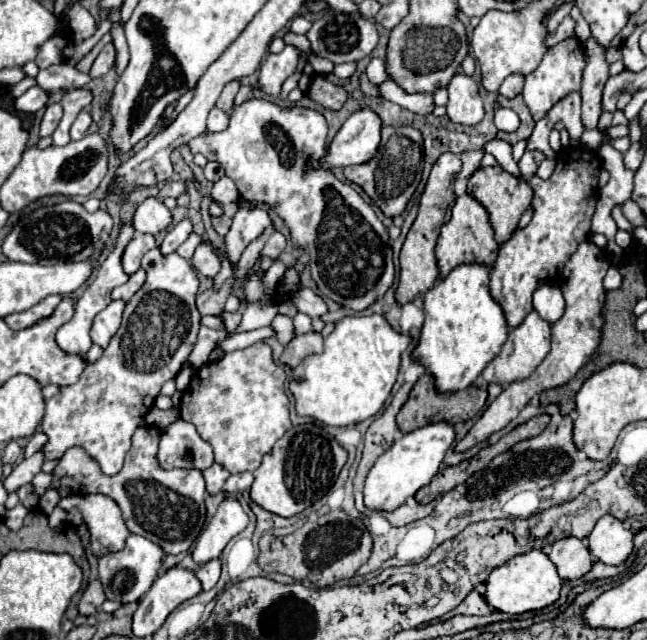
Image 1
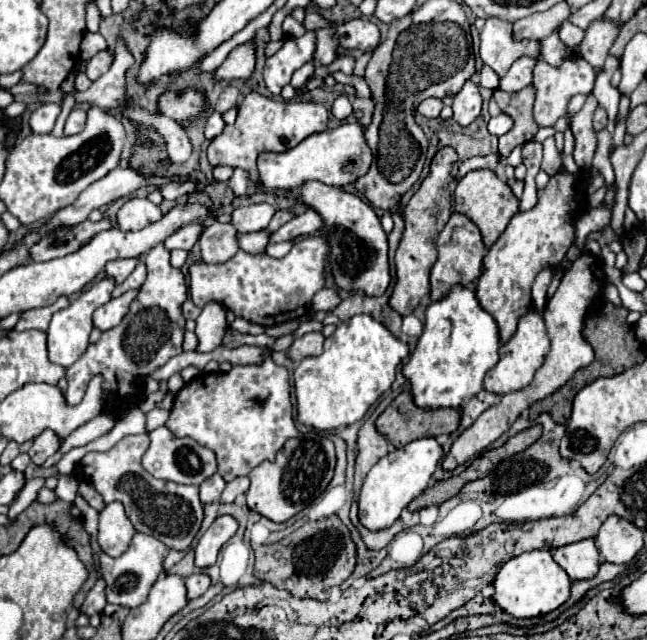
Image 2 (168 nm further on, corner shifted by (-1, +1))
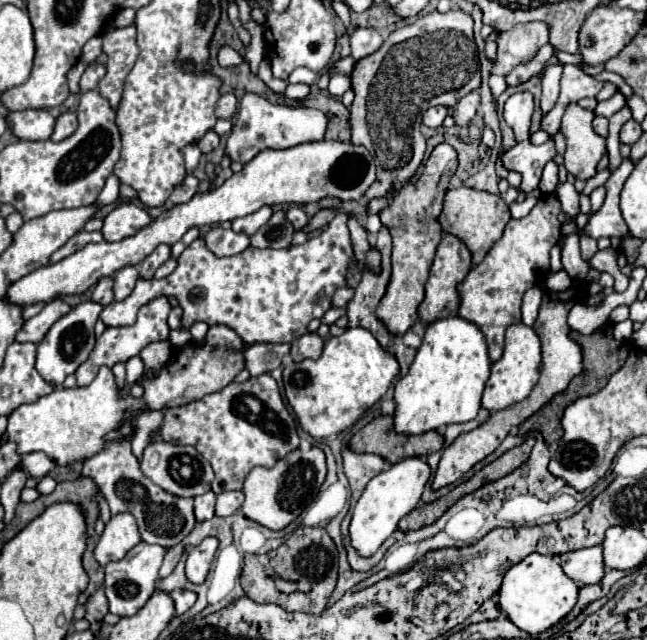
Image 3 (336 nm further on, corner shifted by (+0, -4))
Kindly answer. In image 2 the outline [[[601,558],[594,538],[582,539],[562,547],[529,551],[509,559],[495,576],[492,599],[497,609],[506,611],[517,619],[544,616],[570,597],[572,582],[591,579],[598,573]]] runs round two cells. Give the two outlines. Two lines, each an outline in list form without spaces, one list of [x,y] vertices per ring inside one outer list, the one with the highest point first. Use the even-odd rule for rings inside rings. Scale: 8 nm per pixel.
[[[594,538],[582,539],[549,550],[554,562],[562,567],[571,582],[591,579],[598,573],[601,558]]]
[[[543,548],[509,559],[499,569],[492,585],[495,587],[492,599],[497,609],[526,620],[528,617],[544,616],[563,605],[570,597],[572,582],[562,567],[554,562],[550,550]]]

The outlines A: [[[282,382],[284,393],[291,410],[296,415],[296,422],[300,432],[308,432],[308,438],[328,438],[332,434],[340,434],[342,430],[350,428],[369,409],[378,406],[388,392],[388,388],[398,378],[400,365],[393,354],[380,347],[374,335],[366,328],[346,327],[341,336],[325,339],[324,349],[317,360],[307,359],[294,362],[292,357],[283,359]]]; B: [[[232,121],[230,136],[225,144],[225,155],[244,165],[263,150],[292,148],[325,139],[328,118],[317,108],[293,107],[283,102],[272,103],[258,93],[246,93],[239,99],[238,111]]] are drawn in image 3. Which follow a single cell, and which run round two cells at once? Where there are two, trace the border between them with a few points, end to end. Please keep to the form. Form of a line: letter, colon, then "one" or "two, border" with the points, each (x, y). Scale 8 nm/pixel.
A: one
B: one

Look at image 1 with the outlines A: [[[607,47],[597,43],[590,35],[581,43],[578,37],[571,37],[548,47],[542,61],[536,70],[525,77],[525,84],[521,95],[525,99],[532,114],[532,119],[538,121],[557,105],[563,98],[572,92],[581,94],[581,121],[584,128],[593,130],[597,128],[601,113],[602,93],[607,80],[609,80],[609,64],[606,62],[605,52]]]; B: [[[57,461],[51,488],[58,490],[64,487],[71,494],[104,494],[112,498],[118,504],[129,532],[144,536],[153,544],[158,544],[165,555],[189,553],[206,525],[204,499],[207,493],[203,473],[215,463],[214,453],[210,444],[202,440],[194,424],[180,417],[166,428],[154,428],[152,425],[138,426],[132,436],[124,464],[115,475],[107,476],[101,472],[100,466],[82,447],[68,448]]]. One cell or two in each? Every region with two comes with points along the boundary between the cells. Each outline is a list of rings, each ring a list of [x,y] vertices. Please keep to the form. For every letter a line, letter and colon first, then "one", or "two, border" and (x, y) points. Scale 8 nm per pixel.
A: two, border (583, 43), (584, 67), (579, 91)
B: two, border (161, 429), (155, 454), (157, 462), (167, 469), (195, 468), (202, 473)

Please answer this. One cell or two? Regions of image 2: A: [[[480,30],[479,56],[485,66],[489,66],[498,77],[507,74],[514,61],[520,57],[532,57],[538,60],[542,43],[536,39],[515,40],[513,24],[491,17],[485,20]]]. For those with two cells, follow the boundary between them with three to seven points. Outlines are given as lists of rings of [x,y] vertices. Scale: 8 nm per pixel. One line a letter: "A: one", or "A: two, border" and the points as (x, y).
A: one

